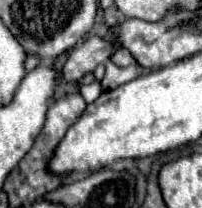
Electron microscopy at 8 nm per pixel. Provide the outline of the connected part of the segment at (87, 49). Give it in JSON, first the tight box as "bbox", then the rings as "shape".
{"bbox":[61,35,113,81],"shape":[[[97,35],[87,37],[83,43],[79,43],[71,51],[71,55],[69,55],[69,59],[67,59],[67,63],[65,63],[61,73],[63,73],[63,77],[67,81],[77,81],[85,73],[93,73],[93,69],[99,63],[105,63],[111,57],[111,53],[113,53],[111,41],[101,39]]]}

